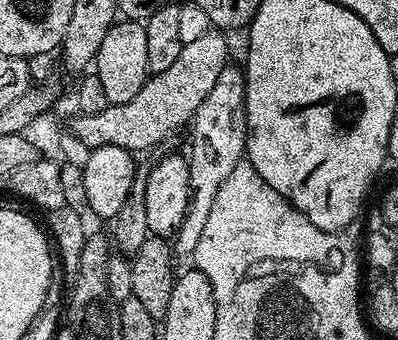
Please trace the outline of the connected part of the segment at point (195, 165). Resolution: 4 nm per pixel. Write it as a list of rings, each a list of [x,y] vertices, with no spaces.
[[[233,63],[226,64],[219,75],[215,87],[211,87],[211,95],[203,99],[197,109],[189,132],[189,202],[187,215],[183,215],[183,223],[175,234],[175,253],[178,258],[192,258],[199,238],[203,236],[203,227],[207,227],[207,219],[211,215],[211,207],[215,204],[215,195],[219,195],[219,187],[235,171],[235,167],[246,156],[245,140],[247,139],[247,119],[245,118],[245,75]]]

